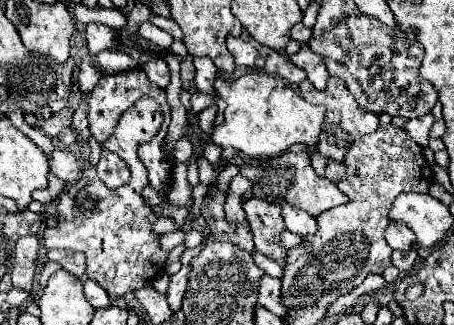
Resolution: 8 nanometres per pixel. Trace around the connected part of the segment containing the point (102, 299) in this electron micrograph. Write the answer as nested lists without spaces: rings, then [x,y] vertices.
[[[88,280],[84,284],[84,294],[86,294],[86,300],[94,306],[94,308],[106,308],[110,304],[110,298],[108,298],[108,292],[102,290],[94,280]]]

